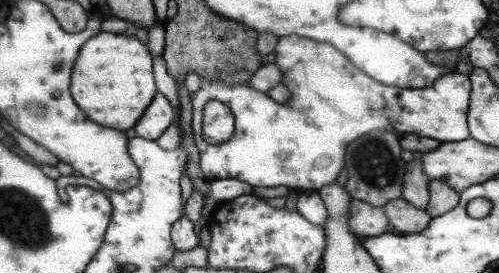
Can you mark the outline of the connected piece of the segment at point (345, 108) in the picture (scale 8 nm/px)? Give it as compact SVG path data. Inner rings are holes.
M296 34L283 36L279 38L278 44L274 50L276 55L276 67L280 67L282 71L282 83L287 85L293 94L292 100L286 104L280 104L272 100L271 96L267 92L256 91L252 88L250 83L228 83L228 80L214 79L214 81L208 81L208 79L201 80L201 87L196 92L190 94L192 99L192 128L193 137L198 147L200 155L200 168L208 181L222 180L222 179L236 179L240 182L247 182L248 184L255 186L286 186L288 189L295 188L302 191L317 190L319 191L322 187L334 183L337 180L340 171L344 167L344 158L346 148L348 144L353 143L354 140L359 139L360 136L364 136L367 133L375 131L376 129L392 133L398 138L402 138L406 134L417 134L418 136L426 136L426 138L434 138L439 140L441 143L459 143L460 140L466 140L471 137L471 129L468 128L467 113L470 111L471 106L471 77L466 74L462 74L456 70L448 70L448 72L440 78L436 79L436 82L428 88L398 88L398 86L388 86L386 84L380 84L380 81L374 80L371 76L368 76L363 69L358 68L352 64L351 60L340 52L339 49L334 48L330 43L315 41L309 38L304 38ZM218 101L226 104L230 107L230 111L234 113L235 118L235 131L232 138L226 142L218 144L206 143L204 136L202 136L202 120L203 120L203 109L206 107L208 102Z

